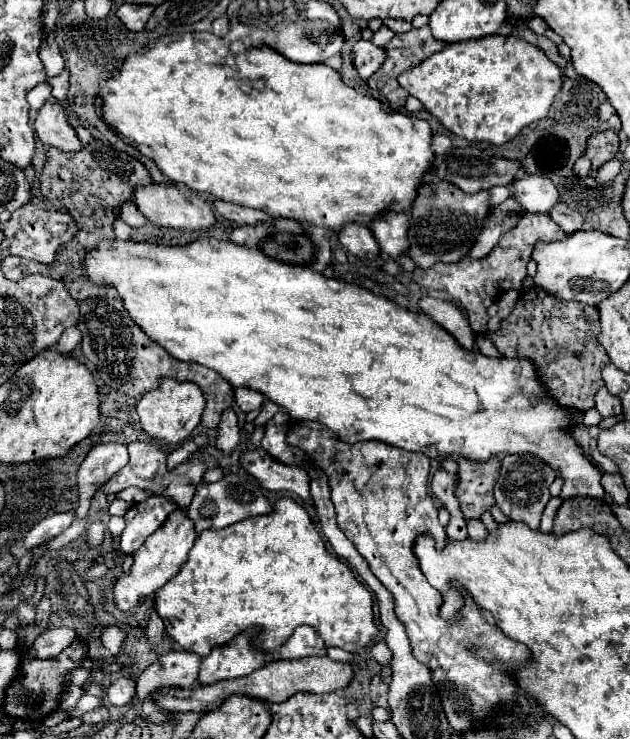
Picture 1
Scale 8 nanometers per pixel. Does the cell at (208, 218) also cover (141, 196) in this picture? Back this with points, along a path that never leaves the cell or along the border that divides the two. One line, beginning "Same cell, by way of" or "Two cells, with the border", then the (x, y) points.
Same cell, by way of (194, 214)

